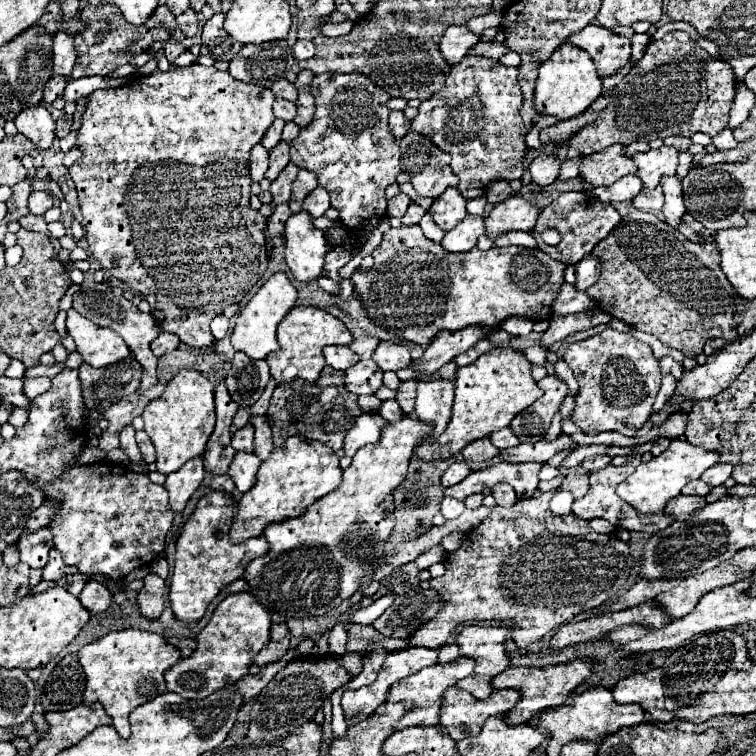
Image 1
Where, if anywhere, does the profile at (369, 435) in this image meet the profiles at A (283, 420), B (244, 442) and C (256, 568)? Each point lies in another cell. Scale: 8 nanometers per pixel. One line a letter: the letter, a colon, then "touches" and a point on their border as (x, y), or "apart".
A: touches (349, 429)
B: apart
C: touches (371, 443)

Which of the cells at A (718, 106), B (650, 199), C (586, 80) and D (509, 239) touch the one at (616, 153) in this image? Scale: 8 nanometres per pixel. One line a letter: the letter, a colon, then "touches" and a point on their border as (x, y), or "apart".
A: touches (604, 148)
B: apart
C: apart
D: apart

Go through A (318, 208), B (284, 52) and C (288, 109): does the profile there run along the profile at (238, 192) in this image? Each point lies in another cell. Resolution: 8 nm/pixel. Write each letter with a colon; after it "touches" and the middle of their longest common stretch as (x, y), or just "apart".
A: apart
B: touches (246, 82)
C: touches (273, 109)

